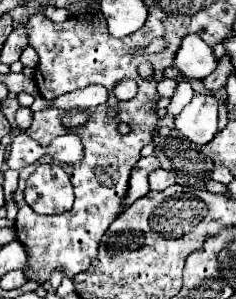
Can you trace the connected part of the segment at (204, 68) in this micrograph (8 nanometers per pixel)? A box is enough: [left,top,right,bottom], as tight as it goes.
[174,34,218,80]

